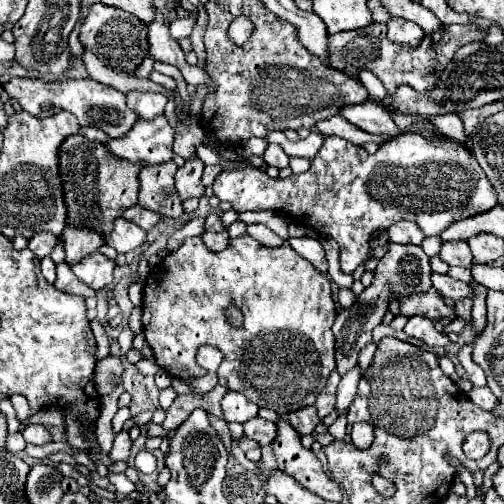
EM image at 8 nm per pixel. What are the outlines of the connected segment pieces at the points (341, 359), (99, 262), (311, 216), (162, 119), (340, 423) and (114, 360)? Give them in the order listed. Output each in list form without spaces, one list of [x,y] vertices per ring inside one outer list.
[[[390,243],[388,253],[380,259],[374,281],[370,287],[366,287],[354,301],[352,307],[338,313],[336,323],[332,327],[336,337],[336,371],[344,375],[358,363],[358,353],[368,341],[372,341],[372,329],[382,323],[382,317],[388,311],[388,305],[392,299],[400,301],[404,297],[410,297],[414,293],[424,293],[432,287],[432,269],[430,269],[430,257],[422,251],[418,245],[396,245]]]
[[[90,253],[82,261],[72,265],[70,269],[80,281],[84,281],[88,287],[98,291],[98,289],[106,287],[108,283],[112,283],[114,267],[116,267],[116,263],[106,259],[102,253]]]
[[[402,133],[380,145],[374,155],[346,139],[326,137],[306,173],[272,179],[260,169],[226,169],[214,179],[214,195],[228,201],[234,211],[282,211],[296,223],[332,237],[340,247],[344,273],[352,273],[368,261],[368,239],[374,231],[406,219],[432,237],[454,221],[496,207],[496,191],[464,145],[452,139],[432,141],[420,133]]]
[[[158,115],[150,121],[140,119],[128,137],[112,139],[106,143],[108,151],[128,161],[146,161],[148,165],[164,163],[172,159],[172,125],[166,115]]]
[[[344,413],[344,415],[338,416],[336,421],[328,427],[328,431],[332,433],[332,437],[334,437],[336,441],[342,441],[342,439],[346,437],[346,425],[348,425],[347,413]]]
[[[108,355],[98,361],[96,373],[94,373],[94,383],[100,395],[108,395],[114,391],[118,377],[124,373],[124,367],[120,363],[120,357]]]

